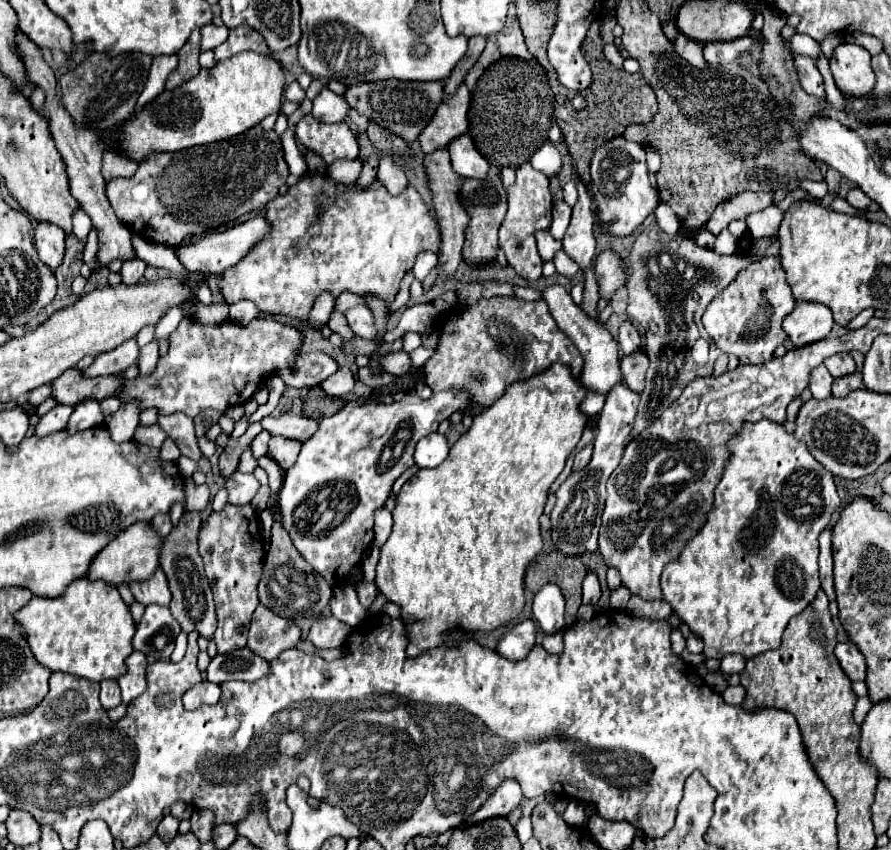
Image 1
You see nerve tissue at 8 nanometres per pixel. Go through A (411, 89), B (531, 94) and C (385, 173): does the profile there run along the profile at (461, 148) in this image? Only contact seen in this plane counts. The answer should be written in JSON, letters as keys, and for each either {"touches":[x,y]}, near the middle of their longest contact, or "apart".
{"A":"apart","B":{"touches":[477,149]},"C":"apart"}

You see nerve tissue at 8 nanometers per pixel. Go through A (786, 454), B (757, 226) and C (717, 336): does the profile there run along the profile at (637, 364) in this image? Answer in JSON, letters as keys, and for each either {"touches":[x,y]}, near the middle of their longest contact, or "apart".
{"A":"apart","B":"apart","C":"apart"}

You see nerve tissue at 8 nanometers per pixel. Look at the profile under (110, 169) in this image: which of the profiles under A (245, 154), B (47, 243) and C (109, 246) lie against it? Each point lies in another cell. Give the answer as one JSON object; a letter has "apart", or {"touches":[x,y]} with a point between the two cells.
{"A":{"touches":[124,177]},"B":"apart","C":{"touches":[101,167]}}

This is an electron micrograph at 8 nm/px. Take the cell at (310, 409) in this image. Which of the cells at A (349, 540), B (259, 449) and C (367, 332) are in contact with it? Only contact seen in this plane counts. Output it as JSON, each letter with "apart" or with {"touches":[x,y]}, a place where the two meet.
{"A":{"touches":[332,414]},"B":"apart","C":"apart"}

